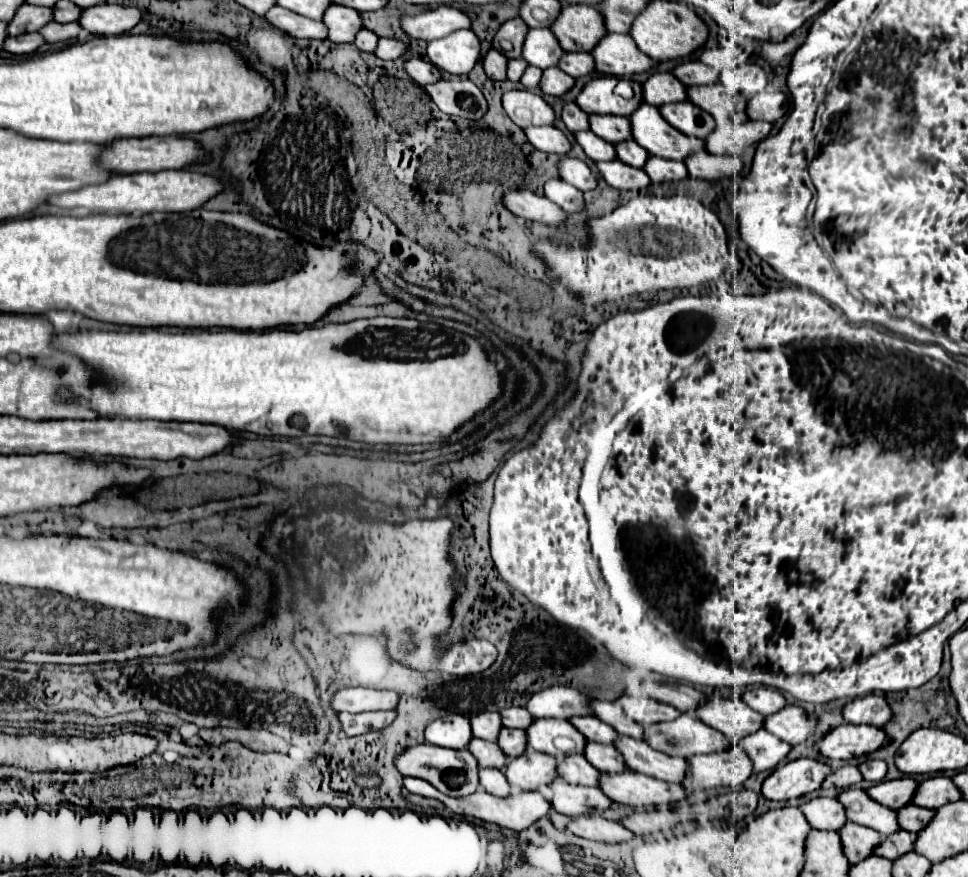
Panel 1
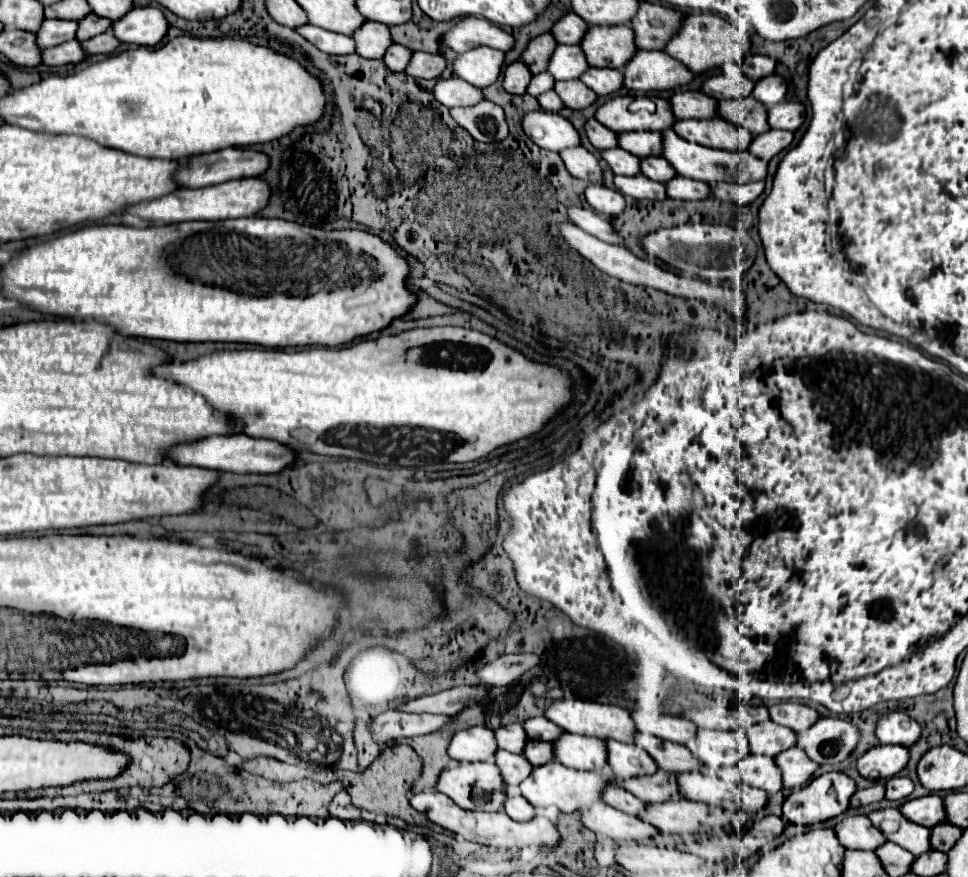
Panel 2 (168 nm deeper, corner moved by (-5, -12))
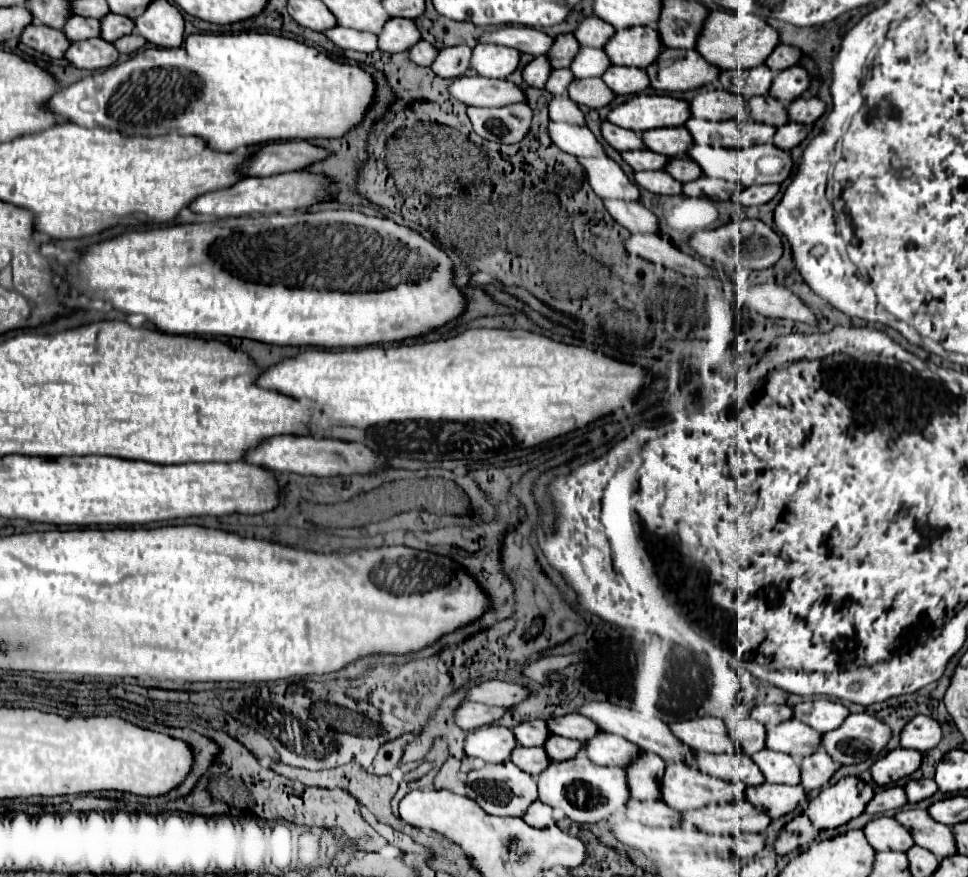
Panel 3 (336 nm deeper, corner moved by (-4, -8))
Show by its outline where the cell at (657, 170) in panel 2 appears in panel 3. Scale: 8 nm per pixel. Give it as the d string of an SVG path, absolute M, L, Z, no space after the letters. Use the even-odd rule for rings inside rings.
M674 156L666 162L664 172L668 172L674 180L678 182L688 182L688 180L696 180L698 176L702 176L700 168L696 168L696 164L692 164L692 160L682 158L682 156Z

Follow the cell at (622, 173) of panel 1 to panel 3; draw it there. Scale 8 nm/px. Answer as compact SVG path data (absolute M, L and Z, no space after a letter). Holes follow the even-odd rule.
M656 170L656 172L636 172L634 174L634 182L654 194L680 194L682 184L672 180L664 170Z

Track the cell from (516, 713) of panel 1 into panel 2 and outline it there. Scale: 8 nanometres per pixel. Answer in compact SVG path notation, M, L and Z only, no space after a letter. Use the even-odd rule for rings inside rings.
M545 716L529 718L523 726L531 740L545 740L545 742L553 742L557 736L565 732L563 728L557 728L557 724L553 724L551 720L545 720Z

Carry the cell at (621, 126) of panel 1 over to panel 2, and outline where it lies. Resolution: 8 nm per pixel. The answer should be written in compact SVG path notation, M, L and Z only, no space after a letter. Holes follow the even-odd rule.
M623 132L619 146L635 156L661 156L661 132Z

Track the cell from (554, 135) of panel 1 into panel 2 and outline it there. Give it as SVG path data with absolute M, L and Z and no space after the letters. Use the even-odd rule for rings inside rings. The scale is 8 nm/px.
M581 146L579 148L569 148L569 150L559 152L559 156L563 158L571 176L581 178L589 184L603 184L601 162L591 152L587 152L585 148L581 148Z

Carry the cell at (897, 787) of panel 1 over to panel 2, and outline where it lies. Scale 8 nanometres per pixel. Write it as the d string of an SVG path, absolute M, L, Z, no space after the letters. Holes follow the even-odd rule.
M937 794L911 800L911 802L903 804L899 810L909 820L913 820L913 822L917 822L921 826L927 826L927 828L933 828L933 826L945 822L945 802Z

